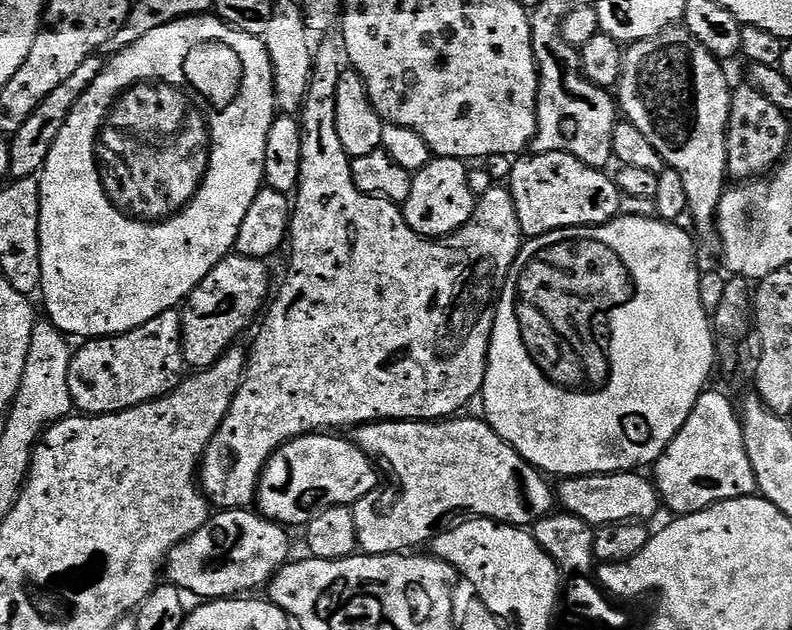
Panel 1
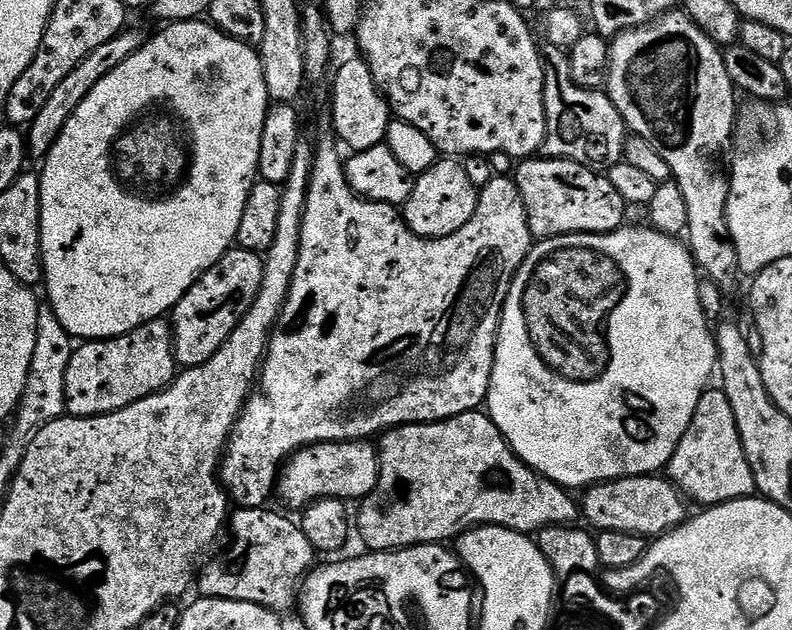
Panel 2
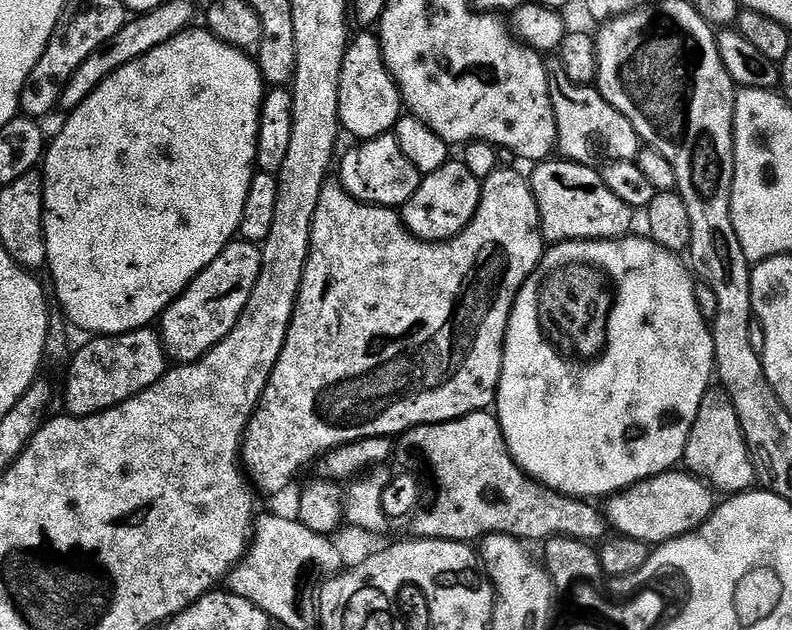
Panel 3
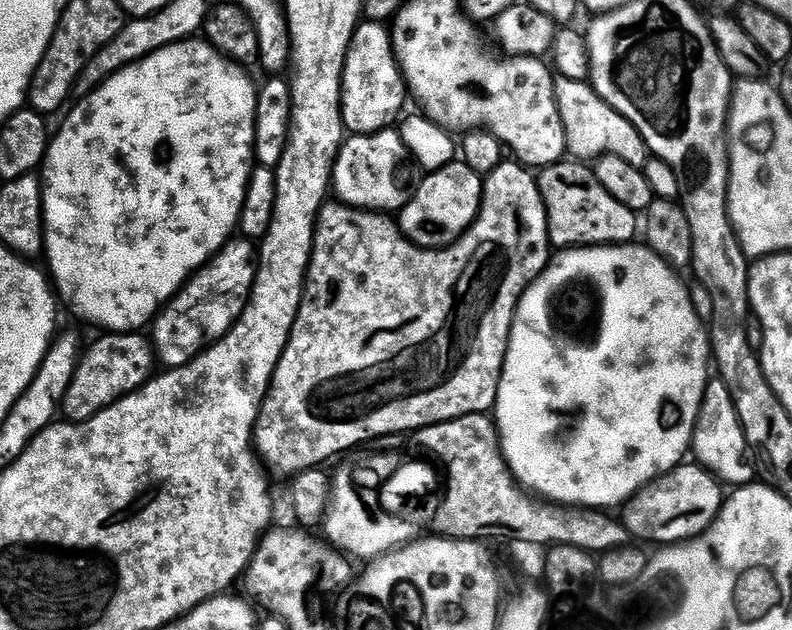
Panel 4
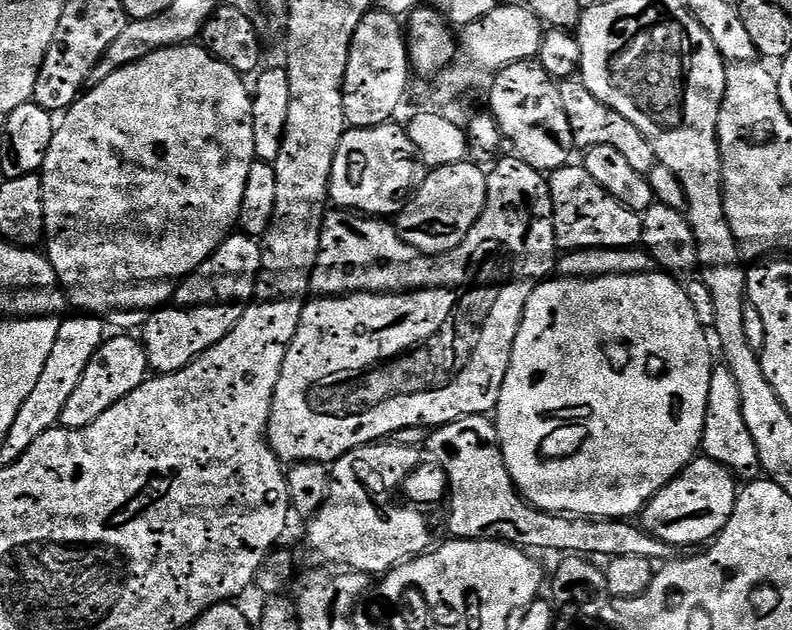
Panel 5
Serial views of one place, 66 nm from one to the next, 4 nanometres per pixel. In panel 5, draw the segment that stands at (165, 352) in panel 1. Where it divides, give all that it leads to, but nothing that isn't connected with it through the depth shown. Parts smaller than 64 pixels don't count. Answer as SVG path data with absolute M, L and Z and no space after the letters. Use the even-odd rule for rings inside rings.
M116 334L116 337L105 339L100 348L92 355L78 386L74 386L74 394L70 394L70 402L66 402L66 410L62 410L59 427L84 428L94 422L110 406L114 406L126 394L138 390L145 380L149 379L148 355L143 343L132 334Z

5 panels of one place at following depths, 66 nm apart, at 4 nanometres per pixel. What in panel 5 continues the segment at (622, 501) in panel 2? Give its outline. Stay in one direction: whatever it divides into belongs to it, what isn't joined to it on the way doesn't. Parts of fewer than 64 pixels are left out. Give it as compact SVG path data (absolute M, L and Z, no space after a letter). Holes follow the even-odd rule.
M693 459L683 472L651 496L643 512L639 513L639 526L656 540L673 546L705 545L724 528L736 505L738 483L732 476L735 475L717 460Z

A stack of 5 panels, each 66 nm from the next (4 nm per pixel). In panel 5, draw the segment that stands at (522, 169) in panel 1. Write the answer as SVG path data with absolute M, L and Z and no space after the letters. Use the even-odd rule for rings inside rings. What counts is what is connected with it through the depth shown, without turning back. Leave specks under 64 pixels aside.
M565 166L547 177L552 195L552 225L560 250L632 250L641 243L641 217L615 200L582 166Z

